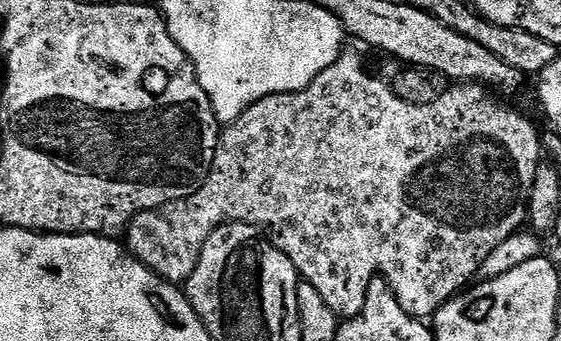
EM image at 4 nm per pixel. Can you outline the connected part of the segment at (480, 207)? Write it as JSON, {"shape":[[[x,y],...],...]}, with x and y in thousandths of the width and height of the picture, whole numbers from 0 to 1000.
{"shape":[[[613,155],[606,161],[599,185],[586,191],[586,202],[579,202],[579,214],[567,220],[567,226],[544,261],[524,267],[513,279],[481,279],[480,284],[472,284],[465,296],[444,308],[444,320],[437,320],[437,331],[430,331],[430,343],[419,361],[403,364],[403,370],[396,375],[390,399],[390,434],[387,437],[383,469],[376,487],[376,504],[362,551],[337,578],[298,595],[292,607],[285,607],[282,619],[255,619],[250,630],[242,630],[223,677],[223,692],[226,689],[226,704],[223,704],[225,721],[242,760],[251,762],[253,771],[257,771],[266,792],[275,795],[278,806],[285,806],[287,815],[298,821],[299,830],[326,836],[332,833],[333,815],[344,801],[344,789],[351,789],[351,765],[365,730],[365,707],[373,707],[373,695],[389,666],[398,663],[399,654],[444,654],[460,660],[481,692],[490,721],[499,724],[499,730],[519,757],[522,777],[537,798],[538,815],[545,821],[545,827],[554,830],[558,848],[565,848],[565,859],[572,859],[572,871],[579,871],[579,889],[586,894],[586,906],[594,906],[594,918],[602,924],[606,938],[617,941],[643,918],[643,906],[654,880],[658,836],[674,806],[690,821],[697,850],[702,853],[706,871],[711,874],[711,889],[717,891],[727,918],[738,924],[743,935],[759,938],[763,930],[774,927],[775,915],[781,912],[791,889],[797,889],[800,880],[809,877],[813,865],[820,862],[820,856],[852,809],[857,777],[865,765],[865,754],[872,754],[872,742],[879,742],[879,730],[886,730],[886,718],[893,718],[893,707],[900,707],[909,689],[920,686],[920,680],[930,669],[925,663],[929,663],[930,654],[938,657],[943,642],[947,557],[955,531],[961,528],[961,504],[964,499],[961,463],[971,455],[971,413],[968,399],[964,402],[955,367],[939,340],[897,302],[888,302],[879,282],[868,279],[868,267],[870,258],[861,249],[804,249],[799,252],[793,284],[772,296],[772,308],[729,308],[729,296],[715,296],[715,284],[708,284],[704,258],[695,240],[681,243],[672,223],[660,220],[660,214],[654,211],[654,196],[647,188],[643,164]]]}

